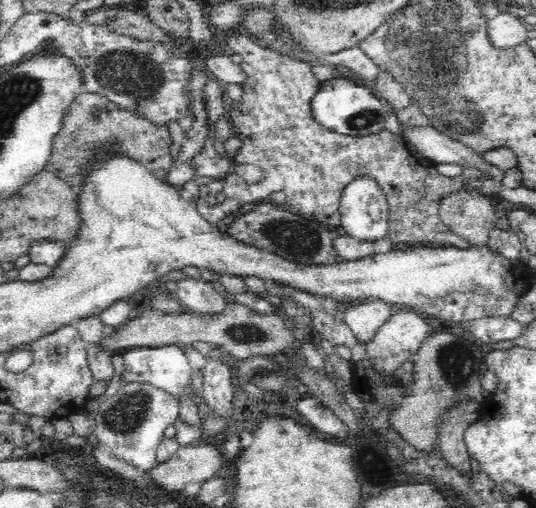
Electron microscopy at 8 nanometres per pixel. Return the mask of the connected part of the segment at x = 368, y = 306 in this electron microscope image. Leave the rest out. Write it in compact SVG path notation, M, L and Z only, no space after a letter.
M378 300L351 304L344 311L344 321L358 338L369 340L396 306Z

